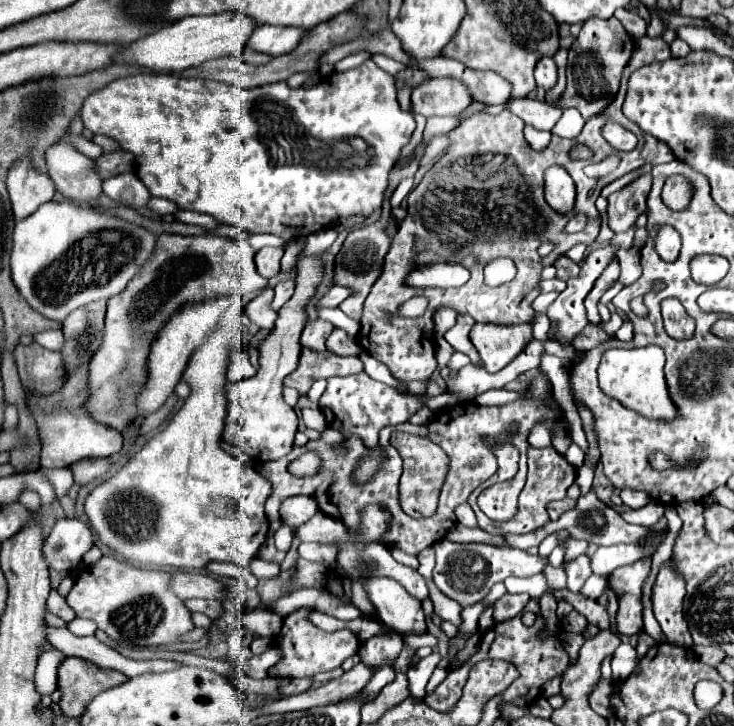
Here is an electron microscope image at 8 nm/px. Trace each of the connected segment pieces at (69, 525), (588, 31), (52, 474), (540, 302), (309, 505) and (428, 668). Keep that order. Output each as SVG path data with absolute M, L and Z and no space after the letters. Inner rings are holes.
M60 519L52 527L44 543L44 557L48 567L68 573L76 569L82 561L82 555L92 547L92 531L80 519Z
M612 17L612 19L586 19L582 25L580 35L572 43L568 51L568 67L566 67L566 91L562 99L556 103L562 109L574 107L582 113L584 119L600 113L616 95L622 69L626 67L630 55L634 51L634 39L624 31L622 23Z
M68 467L66 469L48 469L48 479L56 489L56 499L60 499L64 493L68 493L70 485L74 483L72 471Z
M549 292L549 293L542 293L539 295L532 304L532 308L534 309L535 315L534 319L537 315L546 312L549 305L556 300L560 293L558 292Z
M292 495L281 505L281 518L292 528L307 522L314 513L318 513L318 505L312 497L306 497L306 495ZM282 512L285 512L285 515Z
M434 651L432 655L428 655L426 659L420 659L418 665L414 669L408 671L408 683L410 683L410 697L414 701L422 701L424 699L424 687L434 671L434 667L438 665L438 659L440 659L440 653Z

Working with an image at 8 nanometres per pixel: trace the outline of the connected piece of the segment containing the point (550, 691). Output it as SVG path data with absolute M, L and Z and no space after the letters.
M558 673L556 677L547 681L542 686L542 695L544 695L544 697L552 697L552 695L558 695L558 693L560 693L560 683L562 683L562 677L564 677L564 673Z

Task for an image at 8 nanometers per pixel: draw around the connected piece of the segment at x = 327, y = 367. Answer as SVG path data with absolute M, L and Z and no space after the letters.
M302 349L298 369L284 379L284 385L298 389L300 395L306 395L316 379L352 375L358 371L362 371L362 361L358 357L342 357L330 351L316 353Z

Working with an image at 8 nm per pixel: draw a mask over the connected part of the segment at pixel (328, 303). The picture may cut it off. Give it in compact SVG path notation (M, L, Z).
M332 287L332 289L318 301L318 305L320 305L320 307L338 307L348 295L350 295L350 289L346 289L346 287Z

